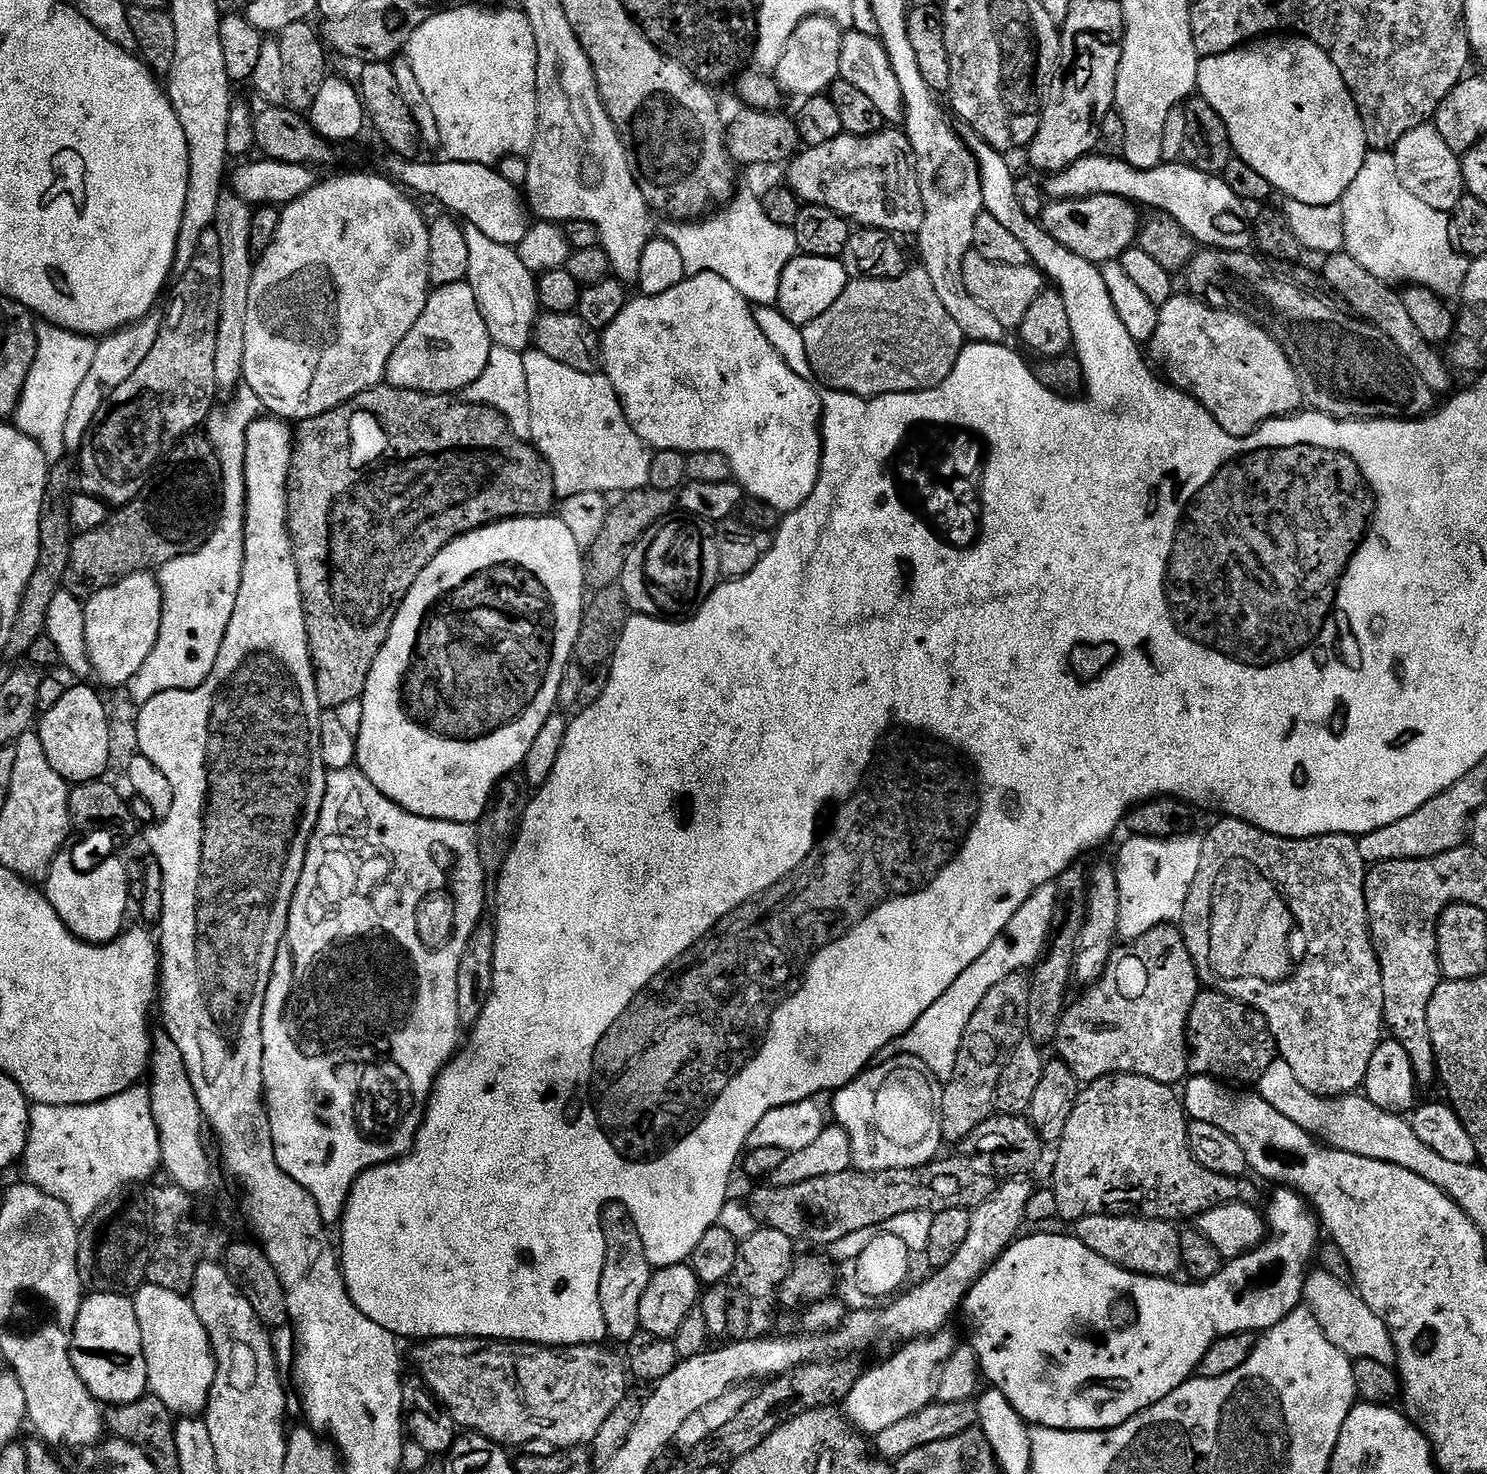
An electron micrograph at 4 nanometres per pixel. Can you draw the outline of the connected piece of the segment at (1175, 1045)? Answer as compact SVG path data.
M1176 924L1154 926L1154 930L1146 930L1146 934L1142 934L1142 938L1125 943L1123 946L1125 948L1120 948L1121 946L1113 947L1112 957L1108 960L1106 970L1100 975L1099 980L1095 984L1087 985L1083 989L1084 996L1078 997L1073 1005L1071 1003L1068 1007L1065 1007L1064 1017L1060 1019L1060 1025L1056 1031L1054 1041L1054 1049L1056 1048L1055 1055L1067 1064L1069 1070L1081 1082L1100 1080L1104 1076L1116 1076L1121 1072L1122 1074L1134 1074L1142 1078L1154 1078L1154 1082L1162 1082L1163 1084L1171 1084L1173 1086L1179 1085L1189 1075L1188 1019L1190 1018L1190 1010L1194 1006L1198 994L1202 991L1202 983L1198 973L1196 973L1190 950L1187 949L1183 934Z

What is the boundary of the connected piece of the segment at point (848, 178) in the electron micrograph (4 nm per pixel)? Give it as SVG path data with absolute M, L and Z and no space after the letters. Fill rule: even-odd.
M885 130L872 136L845 134L834 138L834 142L825 142L823 146L805 147L792 157L787 168L787 187L791 188L792 193L804 204L817 204L834 210L860 228L880 228L884 232L899 234L901 237L920 231L924 221L922 190L916 173L916 157L912 155L912 147L903 131Z

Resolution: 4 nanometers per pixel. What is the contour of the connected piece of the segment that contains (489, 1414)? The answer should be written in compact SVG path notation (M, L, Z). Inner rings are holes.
M437 1336L425 1339L421 1344L424 1345L416 1352L416 1368L420 1371L417 1373L419 1379L424 1381L425 1388L447 1408L448 1413L452 1415L454 1422L461 1429L467 1430L469 1433L477 1436L485 1436L487 1440L492 1440L501 1446L509 1446L508 1444L523 1446L528 1442L537 1441L538 1439L545 1439L546 1442L552 1443L556 1450L591 1445L594 1434L598 1434L602 1422L606 1422L606 1418L610 1418L610 1413L614 1410L614 1406L618 1406L618 1402L622 1402L622 1398L629 1391L629 1377L626 1375L625 1365L621 1361L619 1364L604 1349L604 1346L593 1346L590 1344L545 1346L542 1344L525 1344L523 1342L505 1342L503 1340L478 1340L462 1336Z

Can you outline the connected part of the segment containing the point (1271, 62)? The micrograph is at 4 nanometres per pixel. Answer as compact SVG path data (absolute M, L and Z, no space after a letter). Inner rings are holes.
M1260 38L1221 56L1203 57L1196 79L1199 99L1210 102L1218 110L1218 118L1226 122L1233 153L1258 170L1281 197L1308 206L1330 206L1344 199L1350 182L1358 178L1362 162L1370 151L1366 130L1362 126L1360 107L1348 93L1338 66L1314 42L1303 38Z

